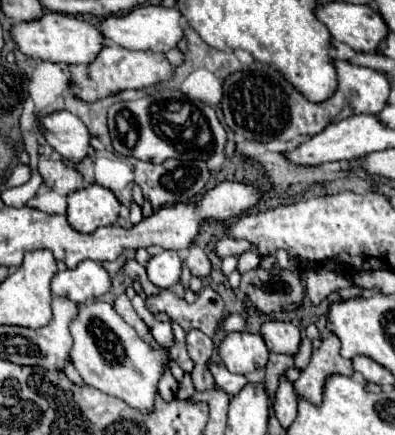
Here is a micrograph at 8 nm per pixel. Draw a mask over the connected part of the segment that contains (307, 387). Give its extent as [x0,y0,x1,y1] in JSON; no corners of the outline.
[293,334,353,406]

